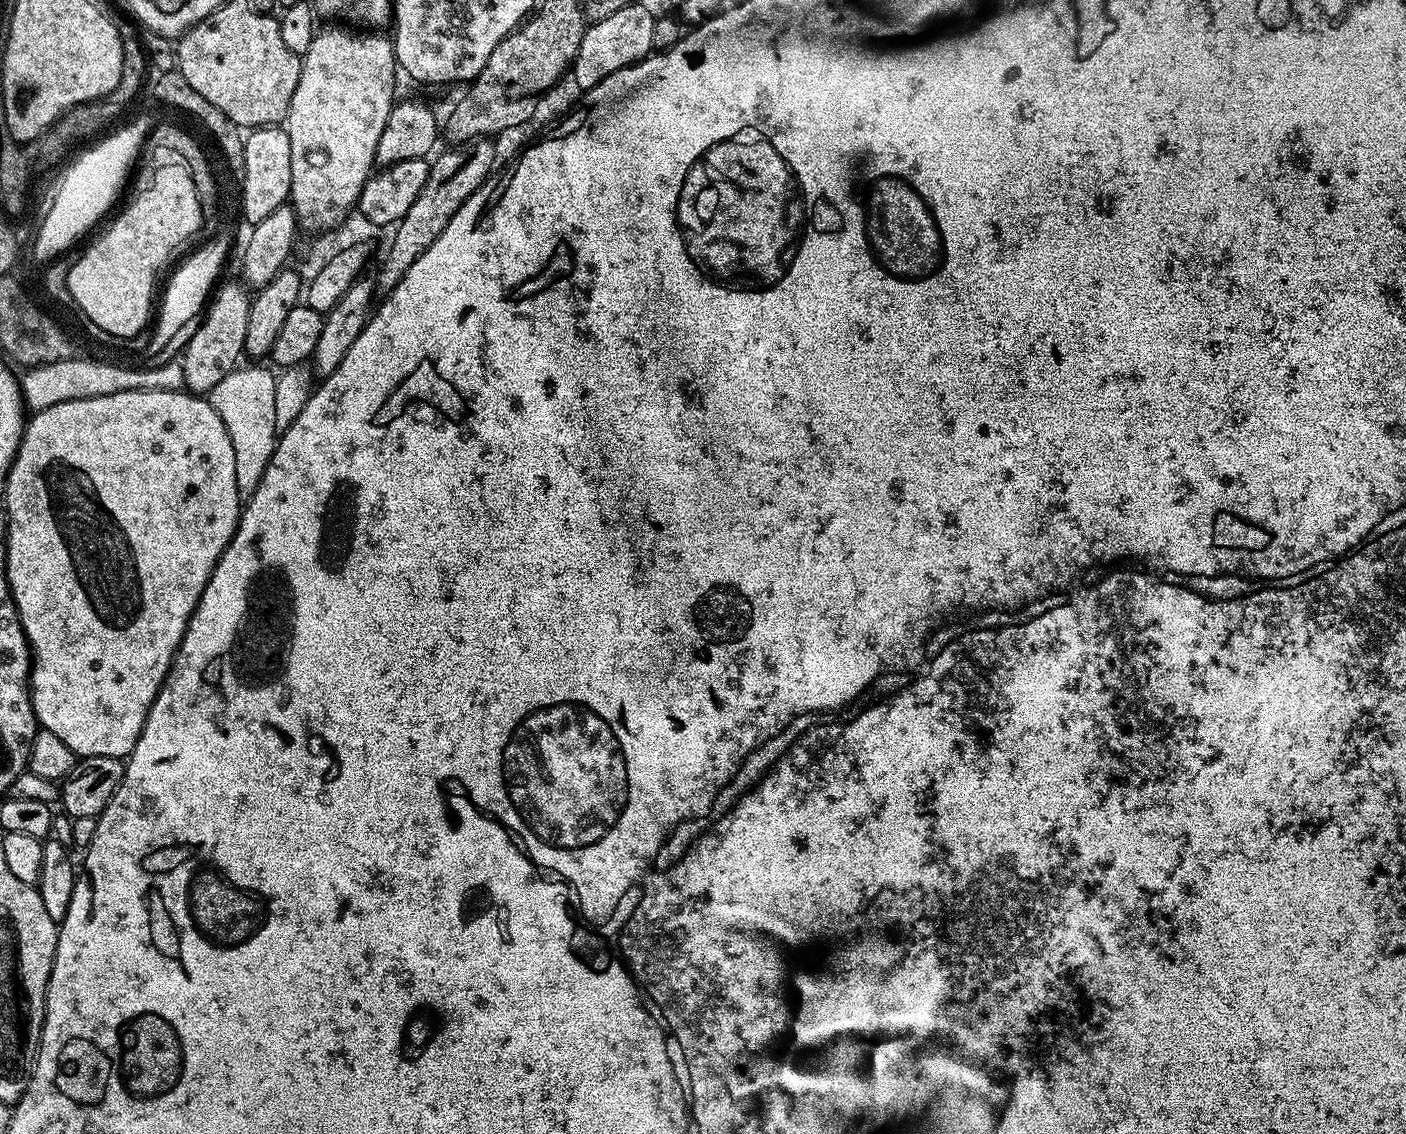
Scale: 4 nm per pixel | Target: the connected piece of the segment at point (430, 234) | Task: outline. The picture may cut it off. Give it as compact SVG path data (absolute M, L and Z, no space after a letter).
M491 139L469 140L466 144L458 144L449 149L449 152L442 153L436 161L431 161L422 194L418 194L414 206L410 206L399 224L395 225L393 232L396 233L388 244L388 253L380 264L380 273L374 276L381 293L391 292L394 286L398 286L398 282L402 282L406 270L410 270L410 266L414 266L414 262L418 262L418 258L422 258L425 250L432 245L434 238L438 238L438 234L446 230L450 218L454 218L466 198L473 196L484 185L484 181L493 175L492 163L496 160L498 148Z

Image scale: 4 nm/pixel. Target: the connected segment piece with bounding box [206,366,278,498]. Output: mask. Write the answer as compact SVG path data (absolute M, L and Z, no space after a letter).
M237 366L206 396L218 418L222 418L230 434L230 442L234 442L234 482L238 482L238 490L244 498L258 490L258 482L262 482L262 474L266 474L266 466L276 449L278 433L274 426L275 389L276 376L273 373L268 373L264 368Z

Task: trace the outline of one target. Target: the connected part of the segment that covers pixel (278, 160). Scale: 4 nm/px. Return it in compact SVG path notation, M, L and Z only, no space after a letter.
M280 126L251 129L244 136L244 185L242 203L249 225L262 222L262 218L274 214L274 210L289 203L290 190L290 138Z

